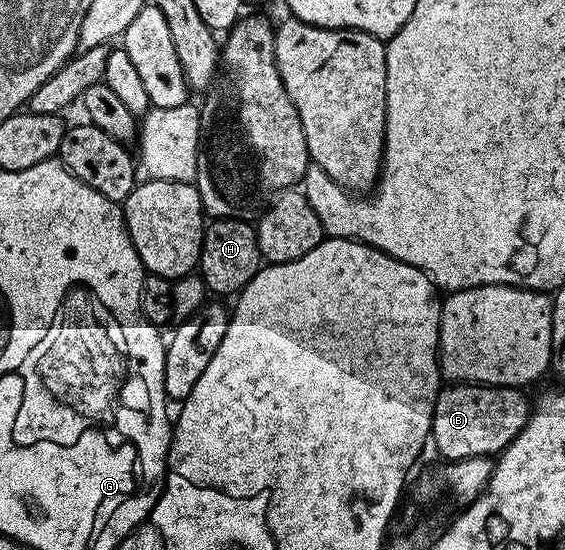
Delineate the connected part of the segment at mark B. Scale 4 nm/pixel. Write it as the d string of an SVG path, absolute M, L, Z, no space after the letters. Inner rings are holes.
M453 384L450 390L442 389L433 409L431 446L445 457L446 463L462 462L468 458L487 458L505 450L519 436L531 413L531 398L524 389L516 386L482 386L480 384Z

